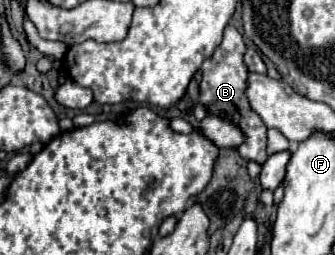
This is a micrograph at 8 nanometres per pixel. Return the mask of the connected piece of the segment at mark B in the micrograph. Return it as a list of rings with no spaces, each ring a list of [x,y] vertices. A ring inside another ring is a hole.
[[[227,25],[221,45],[201,65],[203,79],[201,79],[201,85],[199,85],[199,89],[201,89],[201,99],[199,101],[207,107],[207,111],[217,113],[217,115],[225,115],[225,117],[233,119],[241,127],[241,131],[247,137],[245,143],[241,143],[237,147],[243,159],[253,159],[253,161],[265,163],[265,159],[267,159],[267,151],[265,151],[267,127],[263,125],[261,117],[255,111],[251,111],[249,101],[247,101],[247,77],[249,77],[249,71],[247,71],[247,67],[243,63],[243,53],[245,53],[245,43],[243,43],[241,33],[233,25]]]

